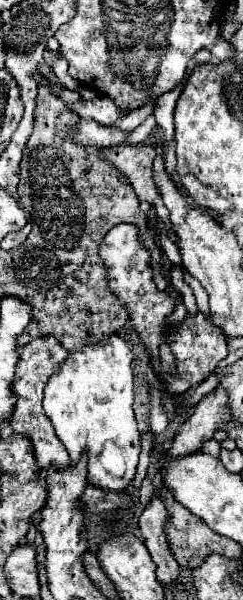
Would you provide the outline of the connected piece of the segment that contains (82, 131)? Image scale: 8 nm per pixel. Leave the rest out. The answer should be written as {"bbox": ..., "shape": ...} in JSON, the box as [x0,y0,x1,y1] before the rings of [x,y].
{"bbox":[72,120,130,148],"shape":[[[80,120],[78,130],[74,132],[72,140],[76,140],[82,146],[100,146],[100,148],[110,148],[110,146],[120,146],[126,142],[130,132],[124,132],[116,126],[102,126],[98,122],[90,120]]]}

